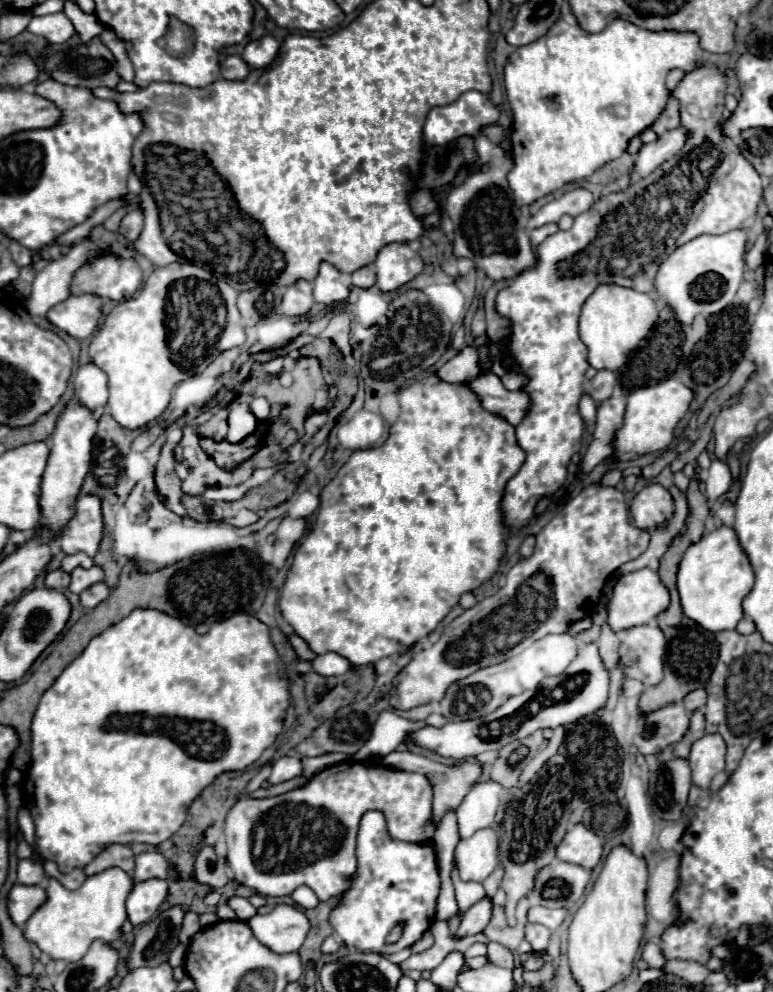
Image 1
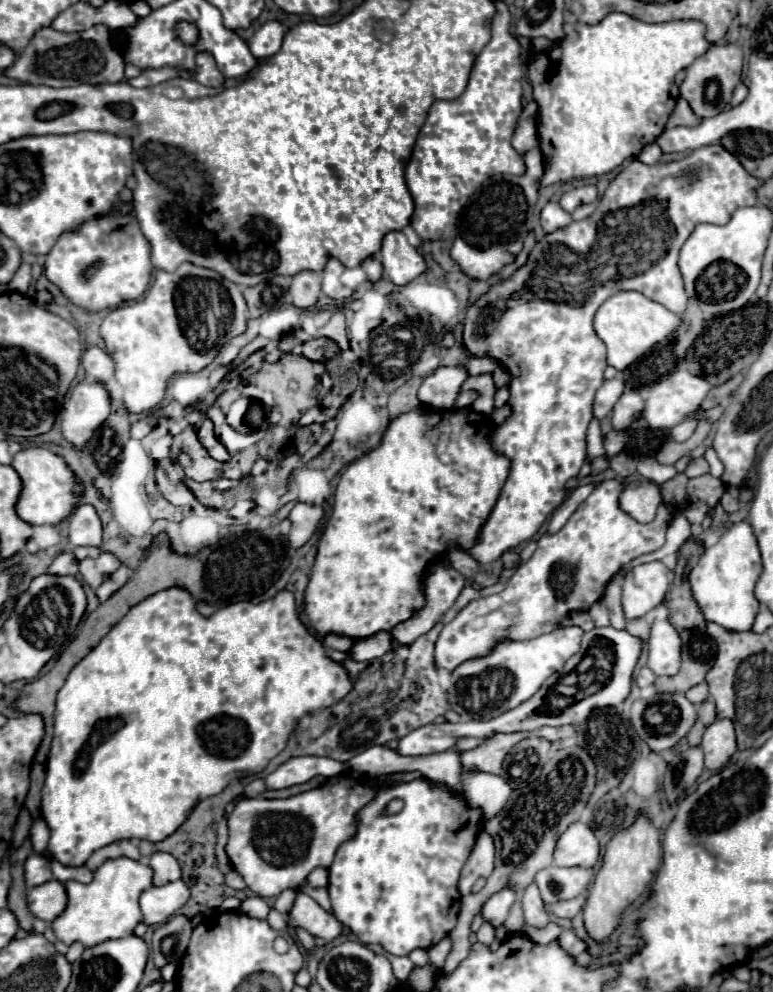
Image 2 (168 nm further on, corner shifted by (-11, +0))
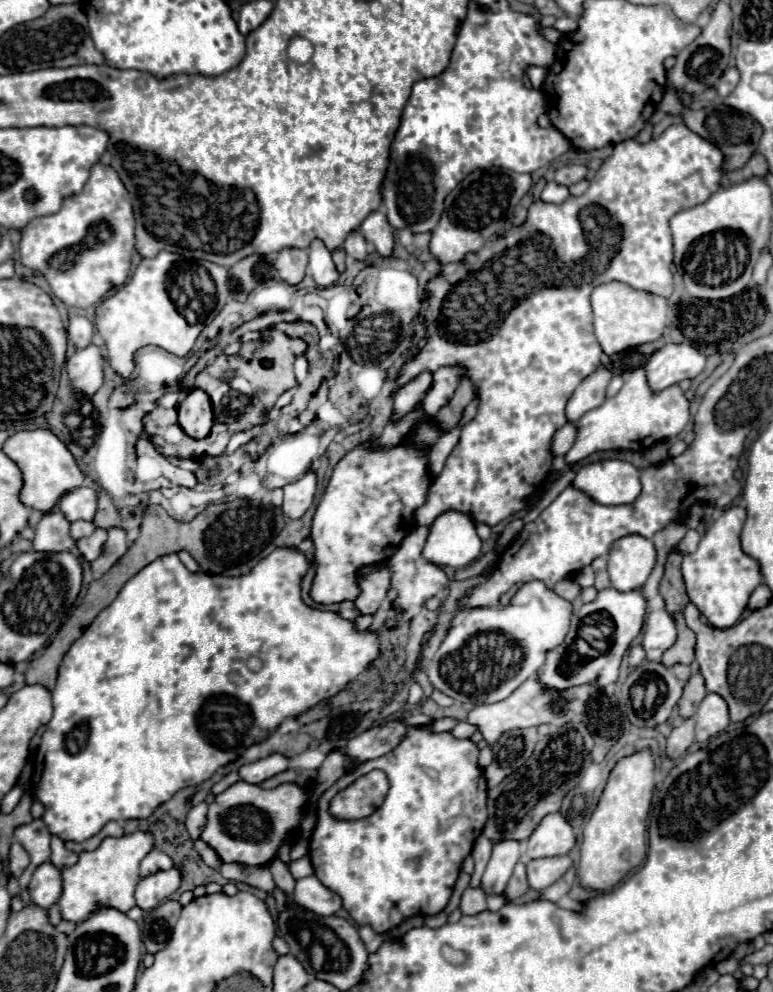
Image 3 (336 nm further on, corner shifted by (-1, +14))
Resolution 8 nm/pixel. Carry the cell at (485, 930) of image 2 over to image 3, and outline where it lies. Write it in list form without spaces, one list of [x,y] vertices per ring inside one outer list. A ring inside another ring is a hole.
[[[467,888],[461,898],[461,912],[465,916],[477,916],[487,908],[485,900],[487,900],[487,896],[483,894],[481,888]]]

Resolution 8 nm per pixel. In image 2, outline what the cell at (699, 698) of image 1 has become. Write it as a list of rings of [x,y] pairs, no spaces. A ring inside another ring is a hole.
[[[701,682],[701,684],[693,686],[691,690],[687,690],[687,692],[685,692],[685,696],[687,696],[693,704],[701,704],[701,702],[707,698],[707,684],[705,684],[705,682]]]

